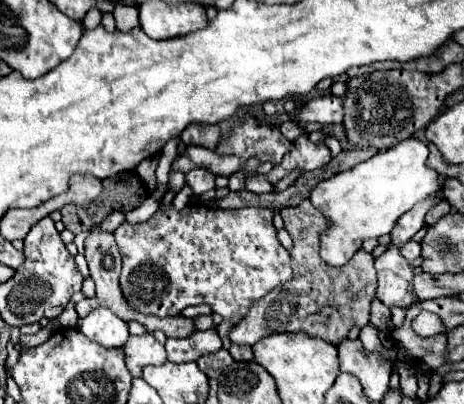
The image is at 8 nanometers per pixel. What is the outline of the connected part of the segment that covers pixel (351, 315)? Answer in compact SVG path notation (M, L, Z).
M303 200L297 206L281 208L281 218L285 230L293 240L291 268L293 278L285 284L279 284L269 294L253 302L245 318L229 330L229 340L233 344L253 346L261 338L277 332L307 332L309 336L323 338L331 344L343 340L353 324L363 328L369 322L369 306L375 298L377 274L373 266L373 254L359 250L353 260L333 268L319 258L319 232L327 226L325 216L313 208L309 200Z

